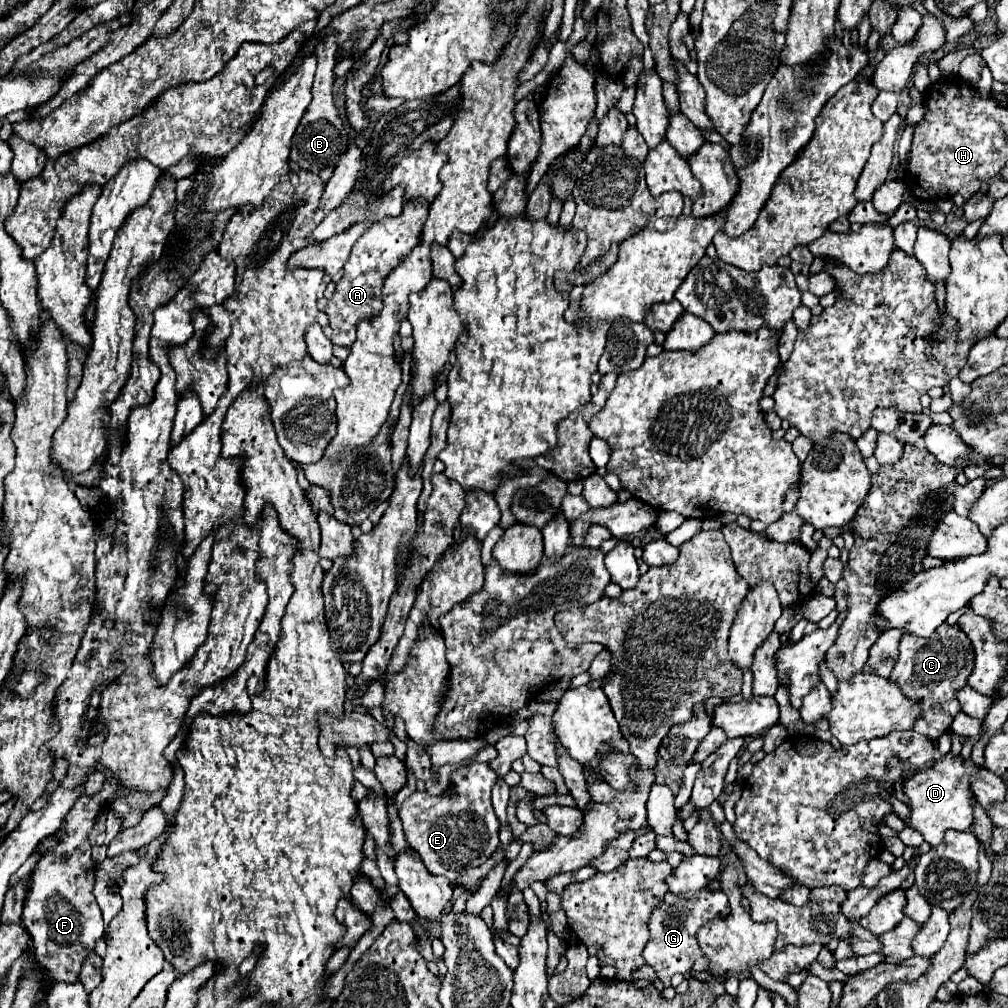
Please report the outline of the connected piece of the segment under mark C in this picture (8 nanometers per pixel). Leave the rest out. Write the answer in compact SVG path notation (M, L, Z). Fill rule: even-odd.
M945 622L939 626L939 630L935 630L931 638L915 638L913 634L903 636L899 652L901 656L889 678L901 686L907 698L923 700L923 712L921 718L915 722L913 730L925 734L931 740L937 740L951 726L957 712L961 712L955 694L959 694L959 690L967 686L967 678L973 672L975 654L971 640L957 624L951 626Z

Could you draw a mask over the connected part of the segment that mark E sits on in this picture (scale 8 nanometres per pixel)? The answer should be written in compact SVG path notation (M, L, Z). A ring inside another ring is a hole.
M473 762L462 766L450 775L453 794L429 796L427 792L413 792L399 808L405 838L415 848L431 874L443 874L453 884L455 878L471 868L481 866L499 846L499 820L491 804L491 788L497 782L497 774L488 763ZM469 813L469 832L463 830L463 820Z

